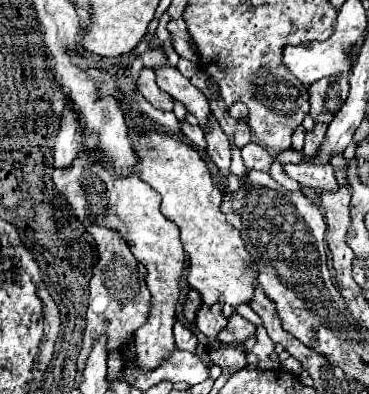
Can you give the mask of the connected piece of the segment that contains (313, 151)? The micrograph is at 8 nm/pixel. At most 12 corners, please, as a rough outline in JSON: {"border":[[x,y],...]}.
{"border":[[316,123],[306,133],[304,157],[316,157],[328,125]]}

